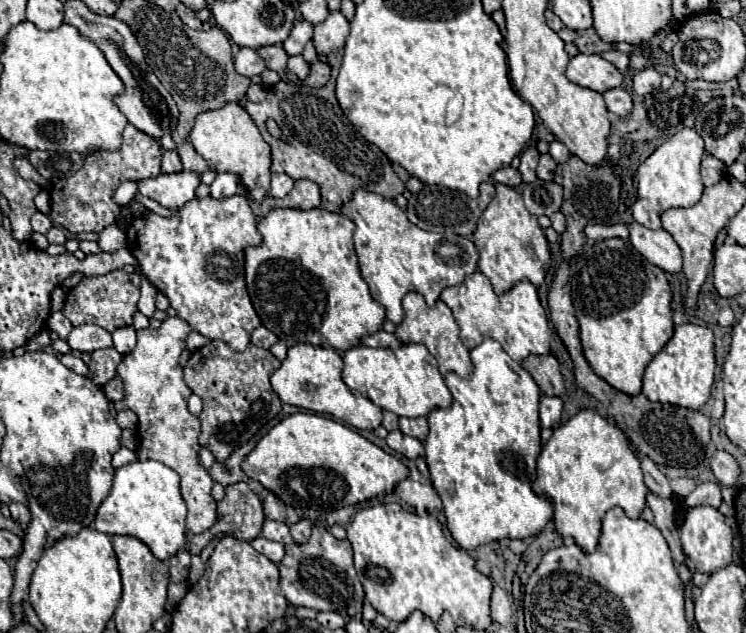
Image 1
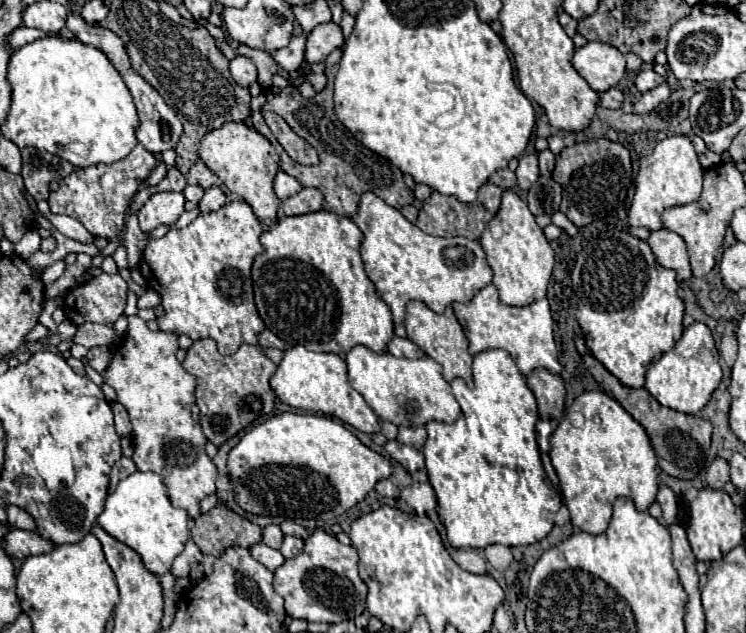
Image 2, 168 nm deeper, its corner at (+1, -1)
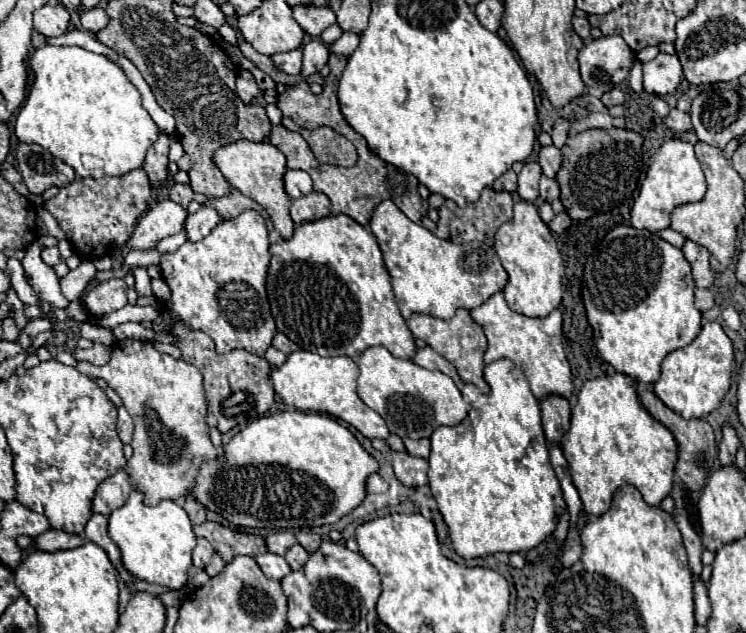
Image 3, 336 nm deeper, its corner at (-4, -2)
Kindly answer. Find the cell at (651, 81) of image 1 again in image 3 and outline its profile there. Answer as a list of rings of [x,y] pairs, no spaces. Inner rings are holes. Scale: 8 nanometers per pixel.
[[[659,53],[653,61],[643,63],[643,89],[651,95],[665,97],[673,93],[683,79],[683,69],[677,55]]]

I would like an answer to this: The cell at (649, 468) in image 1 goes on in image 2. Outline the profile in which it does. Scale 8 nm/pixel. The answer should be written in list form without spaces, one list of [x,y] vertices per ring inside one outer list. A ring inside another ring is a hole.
[[[660,484],[656,502],[658,502],[660,508],[662,508],[664,522],[666,522],[666,524],[674,524],[674,522],[676,522],[676,510],[678,510],[678,508],[676,508],[676,494],[674,494],[666,484]]]

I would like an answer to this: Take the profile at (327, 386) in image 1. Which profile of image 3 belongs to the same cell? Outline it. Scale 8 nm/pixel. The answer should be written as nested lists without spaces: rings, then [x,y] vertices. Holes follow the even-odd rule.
[[[295,351],[287,355],[287,361],[271,373],[275,393],[283,403],[301,411],[319,411],[339,417],[353,425],[367,439],[387,439],[389,429],[379,413],[369,409],[357,395],[359,367],[349,357],[321,357],[311,351]]]

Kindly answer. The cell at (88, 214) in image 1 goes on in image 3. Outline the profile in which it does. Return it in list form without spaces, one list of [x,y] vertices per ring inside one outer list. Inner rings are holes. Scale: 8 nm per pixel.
[[[143,169],[131,171],[123,177],[107,179],[83,179],[77,177],[67,187],[45,203],[47,211],[59,221],[59,227],[65,231],[75,255],[81,261],[93,261],[111,251],[119,249],[133,233],[137,219],[147,213],[153,203],[151,185]]]

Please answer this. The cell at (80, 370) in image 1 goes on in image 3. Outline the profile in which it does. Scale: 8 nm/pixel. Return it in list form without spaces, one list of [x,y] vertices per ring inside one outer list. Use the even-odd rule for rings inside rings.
[[[133,339],[117,341],[107,365],[95,367],[79,361],[75,369],[89,379],[103,377],[119,393],[123,407],[133,417],[133,457],[123,471],[129,475],[131,487],[143,493],[143,503],[155,505],[163,499],[185,499],[195,483],[199,465],[219,455],[209,439],[209,425],[205,423],[207,399],[201,371],[181,359],[159,353],[149,341]]]

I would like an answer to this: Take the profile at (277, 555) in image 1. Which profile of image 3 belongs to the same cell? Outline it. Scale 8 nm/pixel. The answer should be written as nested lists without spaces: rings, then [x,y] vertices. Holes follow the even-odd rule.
[[[263,553],[263,555],[259,555],[255,561],[257,561],[257,565],[261,567],[261,571],[263,571],[269,579],[281,581],[285,575],[291,573],[291,567],[287,565],[285,557],[281,557],[281,555],[275,555],[275,553]]]

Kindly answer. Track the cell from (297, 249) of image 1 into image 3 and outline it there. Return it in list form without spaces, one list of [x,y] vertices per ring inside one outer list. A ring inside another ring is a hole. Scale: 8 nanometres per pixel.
[[[329,215],[319,221],[303,223],[295,229],[289,241],[271,245],[269,251],[273,255],[267,279],[271,313],[275,317],[277,329],[301,349],[319,353],[323,357],[347,355],[353,361],[357,361],[361,353],[373,345],[387,347],[399,359],[411,359],[415,355],[415,337],[399,313],[391,287],[391,275],[385,269],[377,239],[355,219],[349,215]]]

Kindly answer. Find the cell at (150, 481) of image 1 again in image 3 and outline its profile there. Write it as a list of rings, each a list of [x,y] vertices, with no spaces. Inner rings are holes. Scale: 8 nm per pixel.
[[[131,491],[127,503],[109,515],[109,537],[119,547],[121,561],[133,577],[163,585],[171,591],[177,591],[187,583],[187,571],[193,565],[191,551],[195,547],[195,533],[181,505],[157,503],[147,507],[143,505],[143,495]]]

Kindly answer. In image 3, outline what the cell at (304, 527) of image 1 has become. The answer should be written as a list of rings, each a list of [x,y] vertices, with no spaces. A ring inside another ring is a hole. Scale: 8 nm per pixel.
[[[297,543],[297,545],[293,545],[289,551],[287,551],[287,555],[285,555],[285,559],[287,559],[287,563],[289,563],[289,567],[295,571],[295,569],[299,569],[299,567],[303,567],[303,563],[309,559],[309,553]]]

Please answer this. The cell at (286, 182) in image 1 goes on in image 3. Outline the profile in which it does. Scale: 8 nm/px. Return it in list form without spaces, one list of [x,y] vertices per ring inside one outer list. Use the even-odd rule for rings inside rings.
[[[287,171],[285,173],[285,191],[291,199],[303,197],[313,191],[313,181],[307,171]]]

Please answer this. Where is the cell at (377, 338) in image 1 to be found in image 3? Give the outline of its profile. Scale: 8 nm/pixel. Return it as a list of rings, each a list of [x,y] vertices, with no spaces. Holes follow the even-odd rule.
[[[425,347],[425,349],[419,349],[417,355],[413,357],[413,361],[419,365],[419,367],[425,367],[425,369],[435,369],[435,371],[441,371],[445,375],[449,375],[455,385],[459,389],[463,389],[463,381],[459,379],[459,373],[455,369],[455,365],[451,365],[447,359],[443,359],[439,353],[435,353],[431,347]],[[461,381],[461,383],[459,383]]]

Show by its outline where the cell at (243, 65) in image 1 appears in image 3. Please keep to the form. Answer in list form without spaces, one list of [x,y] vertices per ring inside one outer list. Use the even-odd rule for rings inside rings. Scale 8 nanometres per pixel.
[[[239,71],[237,75],[237,95],[245,105],[251,105],[257,95],[261,95],[261,89],[255,83],[255,77],[249,71]]]

